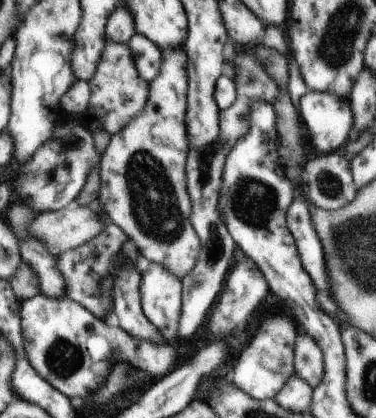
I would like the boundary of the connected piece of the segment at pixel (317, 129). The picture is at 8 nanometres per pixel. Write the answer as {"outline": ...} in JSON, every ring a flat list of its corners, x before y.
{"outline":[[312,91,304,94,300,99,300,114,308,130,308,140,316,149,317,154,342,152,351,133,354,132,354,113,349,99,341,99,341,96,335,95,335,92]]}

